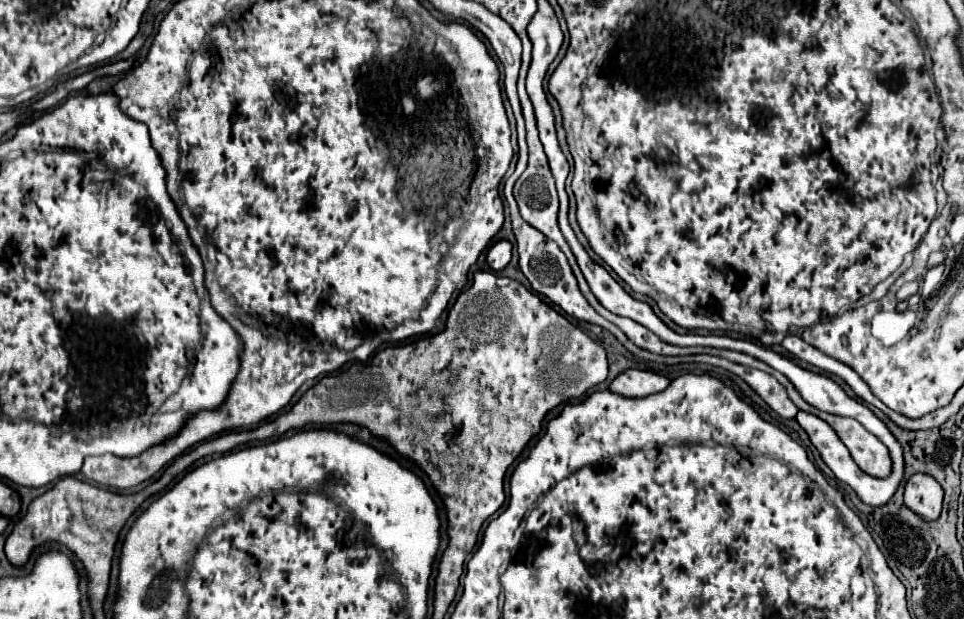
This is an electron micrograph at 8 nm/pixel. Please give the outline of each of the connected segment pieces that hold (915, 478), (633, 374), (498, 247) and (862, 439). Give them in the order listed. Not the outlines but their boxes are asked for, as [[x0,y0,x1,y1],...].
[[903,475,943,521],[609,369,669,397],[487,241,511,271],[859,423,891,477]]

